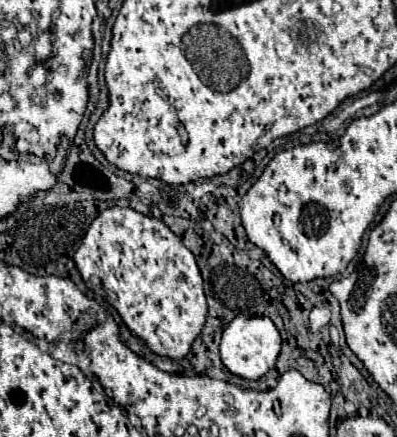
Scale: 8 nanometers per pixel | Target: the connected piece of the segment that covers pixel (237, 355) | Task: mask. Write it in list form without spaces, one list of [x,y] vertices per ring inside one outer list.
[[[237,316],[223,330],[221,360],[233,374],[237,374],[245,380],[257,380],[263,374],[267,374],[275,366],[275,362],[279,358],[279,350],[281,350],[279,330],[267,316],[261,316],[261,318],[259,316],[253,316],[253,318]]]

